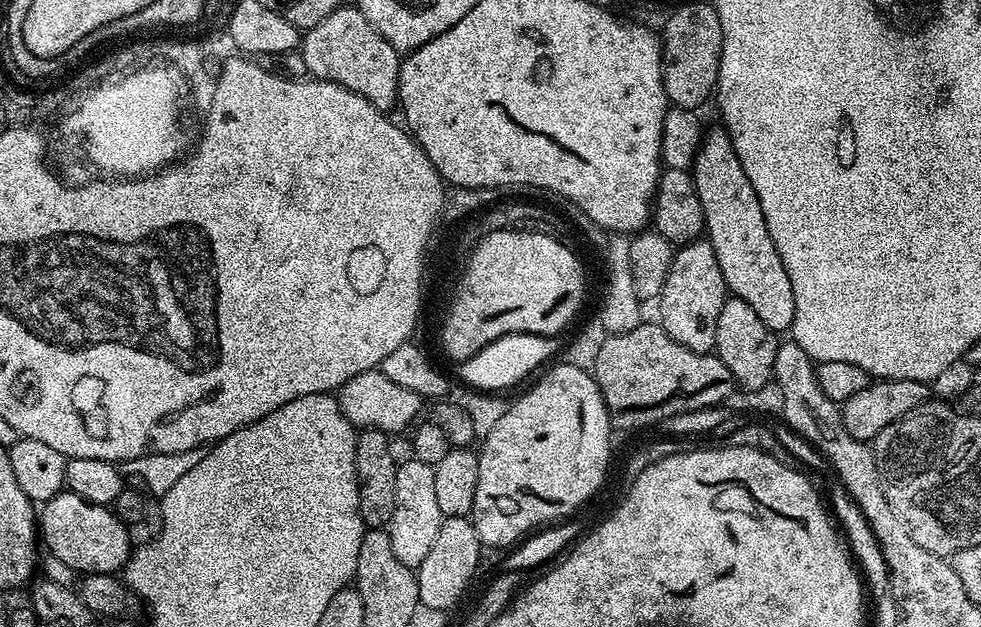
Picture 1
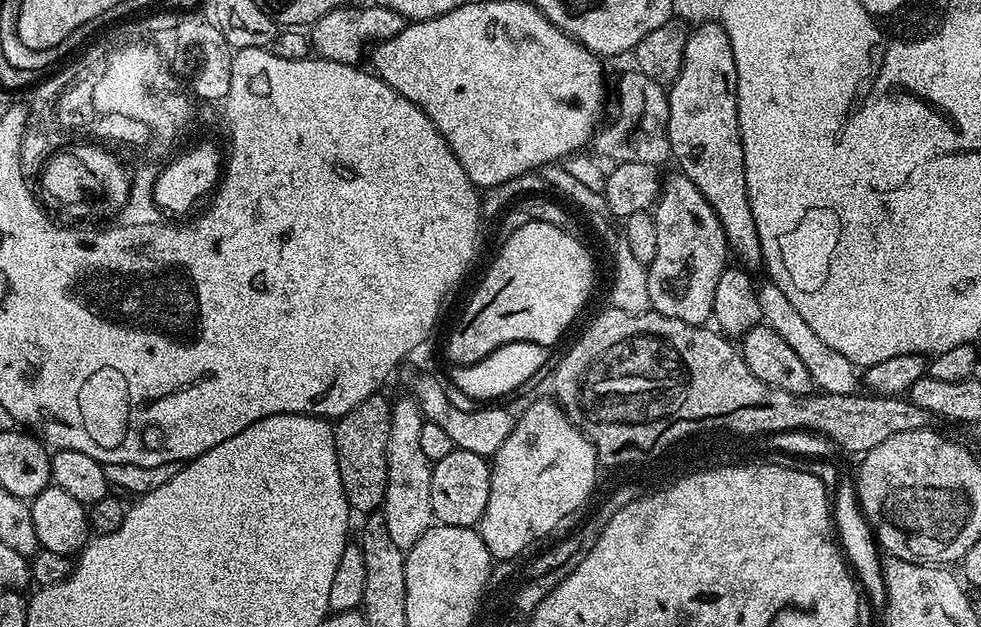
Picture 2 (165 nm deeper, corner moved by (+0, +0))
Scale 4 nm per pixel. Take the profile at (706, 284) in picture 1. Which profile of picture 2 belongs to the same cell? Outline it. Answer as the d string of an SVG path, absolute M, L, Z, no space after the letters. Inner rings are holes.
M683 174L665 175L660 185L660 199L654 205L656 229L658 230L657 253L654 262L647 264L648 285L650 286L651 311L666 318L678 318L678 322L707 325L712 320L714 289L718 287L718 278L722 278L725 268L730 264L728 239L718 222L718 214L702 198L702 190L690 182Z

